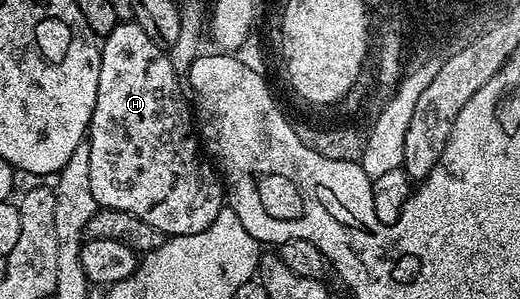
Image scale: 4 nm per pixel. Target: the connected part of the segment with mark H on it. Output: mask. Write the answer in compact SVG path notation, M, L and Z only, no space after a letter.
M133 21L119 22L101 43L96 107L85 138L89 145L89 189L93 189L99 206L133 213L133 217L149 221L153 229L167 237L209 229L225 206L224 184L201 150L193 111L185 91L183 96L179 88L179 79L181 83L180 72L173 69L170 54L155 43L141 25Z

